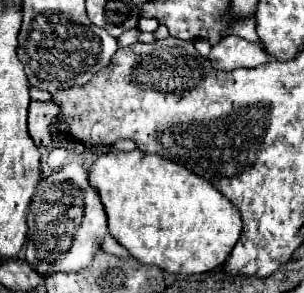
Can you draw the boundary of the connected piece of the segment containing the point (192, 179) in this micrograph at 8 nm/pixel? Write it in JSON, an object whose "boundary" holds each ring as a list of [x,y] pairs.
{"boundary":[[[140,151],[102,153],[90,165],[88,179],[90,185],[98,191],[102,205],[106,207],[110,235],[120,245],[124,245],[132,257],[136,257],[146,265],[158,265],[168,273],[182,273],[182,275],[206,273],[228,259],[234,243],[240,237],[242,221],[238,209],[210,181],[158,155],[146,155]]]}

